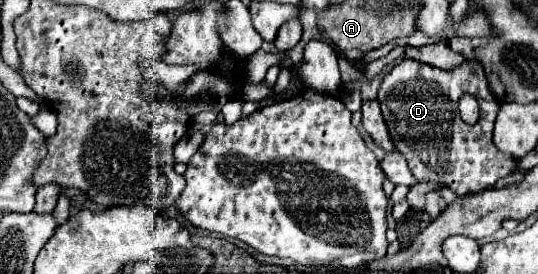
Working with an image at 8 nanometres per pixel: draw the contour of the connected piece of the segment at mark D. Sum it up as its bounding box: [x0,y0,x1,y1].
[378,61,514,197]

